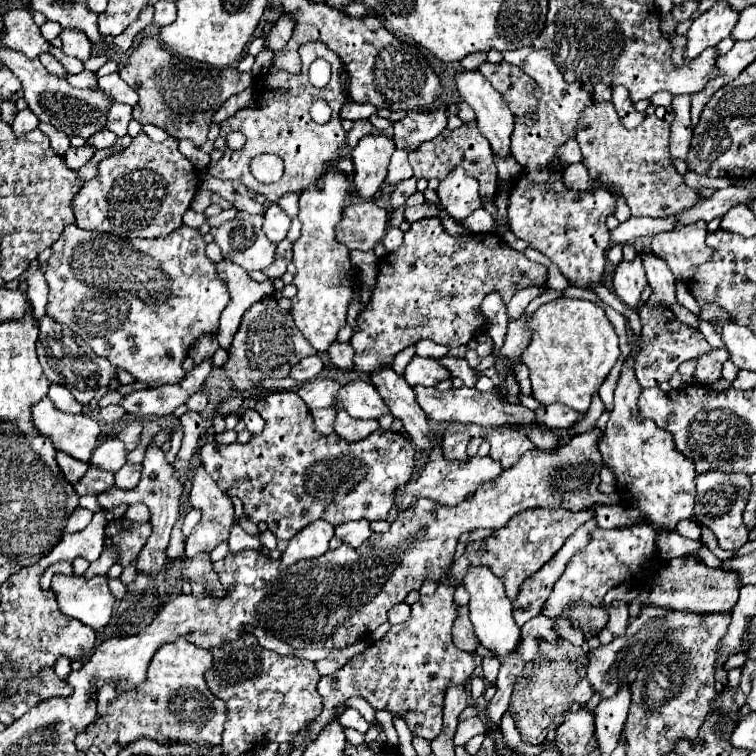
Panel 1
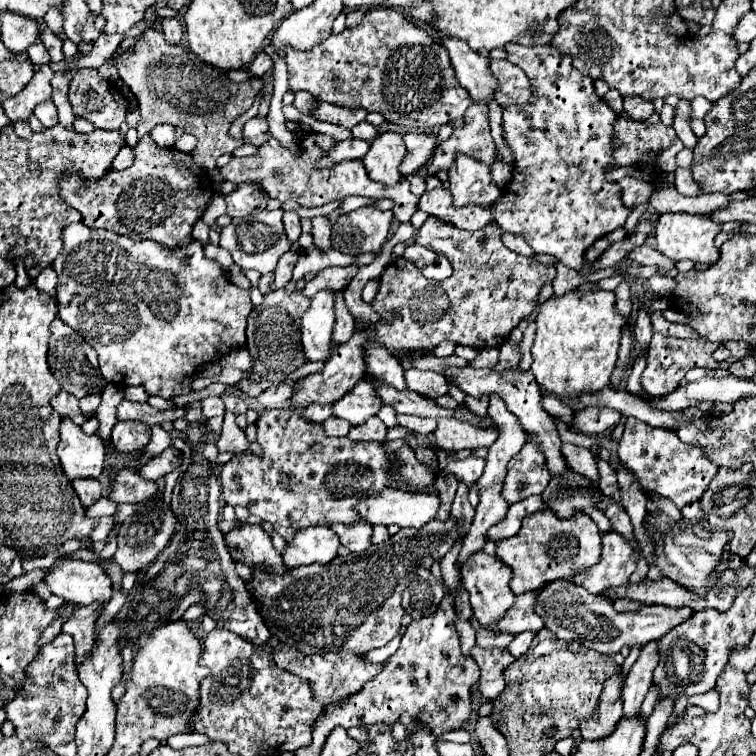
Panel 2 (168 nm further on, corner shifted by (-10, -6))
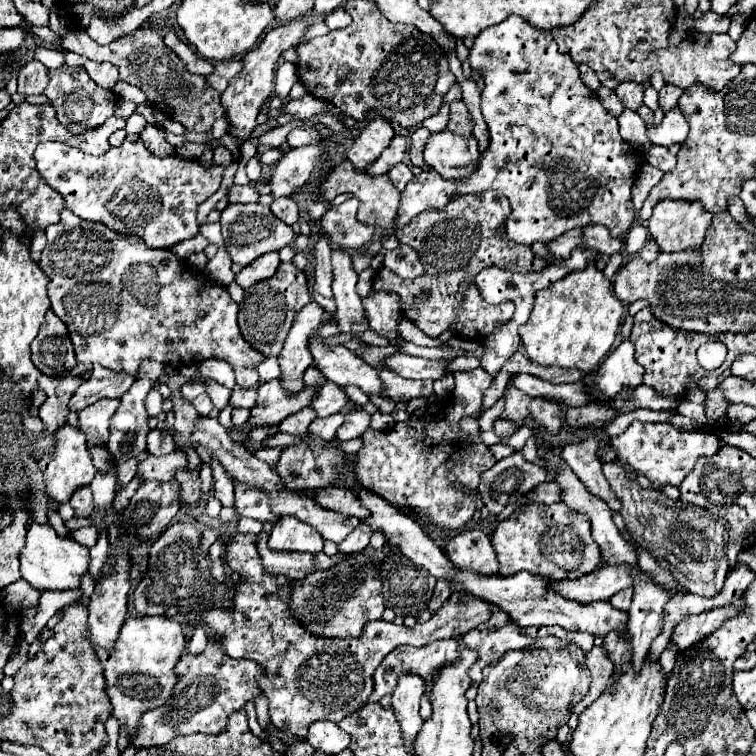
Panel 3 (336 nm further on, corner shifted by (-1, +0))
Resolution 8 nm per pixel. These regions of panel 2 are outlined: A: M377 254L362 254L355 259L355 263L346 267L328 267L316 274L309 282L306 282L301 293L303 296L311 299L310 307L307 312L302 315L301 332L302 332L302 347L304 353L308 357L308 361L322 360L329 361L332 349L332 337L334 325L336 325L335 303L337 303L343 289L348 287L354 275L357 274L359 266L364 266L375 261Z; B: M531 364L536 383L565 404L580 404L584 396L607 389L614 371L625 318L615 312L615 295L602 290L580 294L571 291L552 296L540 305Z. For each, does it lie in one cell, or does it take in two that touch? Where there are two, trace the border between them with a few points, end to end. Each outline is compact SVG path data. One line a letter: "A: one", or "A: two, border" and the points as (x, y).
A: two, border (340, 293), (336, 289), (325, 287), (319, 290), (311, 299)
B: one

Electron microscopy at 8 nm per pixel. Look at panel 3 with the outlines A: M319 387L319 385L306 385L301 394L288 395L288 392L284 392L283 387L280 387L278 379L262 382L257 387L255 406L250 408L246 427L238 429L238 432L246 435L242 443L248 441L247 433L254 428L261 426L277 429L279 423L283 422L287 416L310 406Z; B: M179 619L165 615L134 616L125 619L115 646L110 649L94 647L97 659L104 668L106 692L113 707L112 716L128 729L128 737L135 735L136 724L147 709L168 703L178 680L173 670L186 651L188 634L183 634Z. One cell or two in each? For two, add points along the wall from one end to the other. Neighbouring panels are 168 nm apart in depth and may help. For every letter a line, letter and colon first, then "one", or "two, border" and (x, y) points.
A: one
B: one

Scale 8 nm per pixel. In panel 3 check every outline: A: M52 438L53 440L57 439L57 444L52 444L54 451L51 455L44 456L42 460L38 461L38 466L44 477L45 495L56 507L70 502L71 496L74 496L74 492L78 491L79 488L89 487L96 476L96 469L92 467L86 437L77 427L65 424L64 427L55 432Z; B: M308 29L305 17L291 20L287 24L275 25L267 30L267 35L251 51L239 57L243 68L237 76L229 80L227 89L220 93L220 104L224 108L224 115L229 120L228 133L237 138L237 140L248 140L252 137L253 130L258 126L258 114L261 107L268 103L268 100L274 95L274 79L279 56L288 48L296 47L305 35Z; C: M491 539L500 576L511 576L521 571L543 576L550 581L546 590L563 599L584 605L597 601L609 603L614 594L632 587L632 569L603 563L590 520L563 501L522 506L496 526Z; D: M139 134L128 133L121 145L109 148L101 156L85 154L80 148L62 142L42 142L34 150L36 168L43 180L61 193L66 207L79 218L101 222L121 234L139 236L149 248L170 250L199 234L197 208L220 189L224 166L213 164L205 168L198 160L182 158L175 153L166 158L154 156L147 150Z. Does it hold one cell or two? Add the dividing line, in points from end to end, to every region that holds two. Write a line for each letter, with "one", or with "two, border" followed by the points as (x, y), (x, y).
A: one
B: one
C: two, border (603, 564), (595, 571), (590, 571), (575, 579), (563, 578), (550, 581)
D: one

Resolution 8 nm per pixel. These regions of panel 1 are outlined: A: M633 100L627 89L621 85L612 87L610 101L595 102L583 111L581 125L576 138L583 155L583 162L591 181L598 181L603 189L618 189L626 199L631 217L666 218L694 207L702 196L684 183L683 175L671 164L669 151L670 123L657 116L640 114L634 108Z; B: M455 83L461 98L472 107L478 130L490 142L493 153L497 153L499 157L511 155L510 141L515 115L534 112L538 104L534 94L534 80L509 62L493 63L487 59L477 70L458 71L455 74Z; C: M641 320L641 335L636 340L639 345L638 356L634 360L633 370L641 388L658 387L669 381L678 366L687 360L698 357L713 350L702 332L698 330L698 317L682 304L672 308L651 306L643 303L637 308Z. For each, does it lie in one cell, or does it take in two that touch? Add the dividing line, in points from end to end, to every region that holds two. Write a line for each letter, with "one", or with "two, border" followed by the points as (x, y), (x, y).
A: two, border (611, 102), (619, 121), (627, 128), (636, 127), (645, 117)
B: two, border (477, 70), (503, 97), (514, 115)
C: two, border (672, 308), (671, 311), (678, 319), (697, 329)

